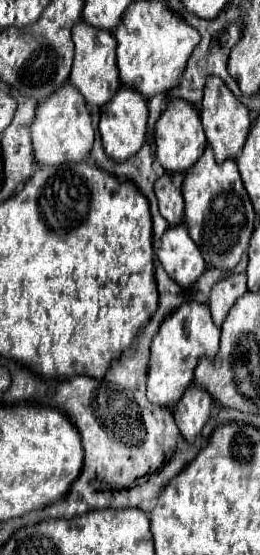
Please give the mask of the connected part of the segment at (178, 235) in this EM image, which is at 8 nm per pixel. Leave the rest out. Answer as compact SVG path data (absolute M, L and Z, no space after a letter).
M183 223L165 231L161 247L157 251L157 259L161 261L167 275L181 287L189 287L205 271L201 251L189 237L189 231Z

